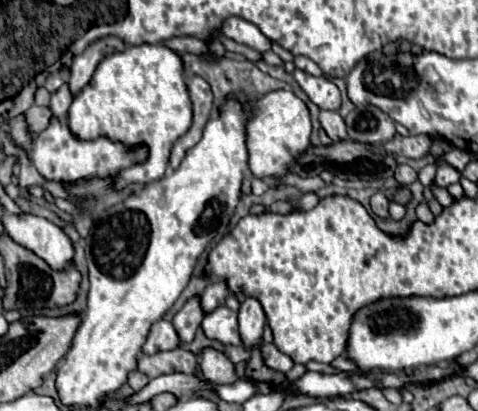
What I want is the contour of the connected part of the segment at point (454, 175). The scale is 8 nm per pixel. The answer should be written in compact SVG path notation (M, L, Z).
M444 164L444 166L438 166L438 170L436 170L436 178L434 178L434 186L440 186L440 188L448 188L450 184L454 184L454 182L458 182L460 180L460 172L454 168L454 166L450 166L450 164Z

